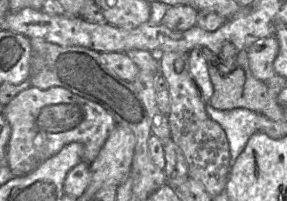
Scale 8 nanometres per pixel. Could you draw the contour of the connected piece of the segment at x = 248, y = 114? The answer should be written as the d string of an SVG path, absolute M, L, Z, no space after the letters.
M208 102L205 103L205 109L209 117L225 131L233 164L244 150L249 138L259 131L256 124L257 113L246 108L217 110Z

